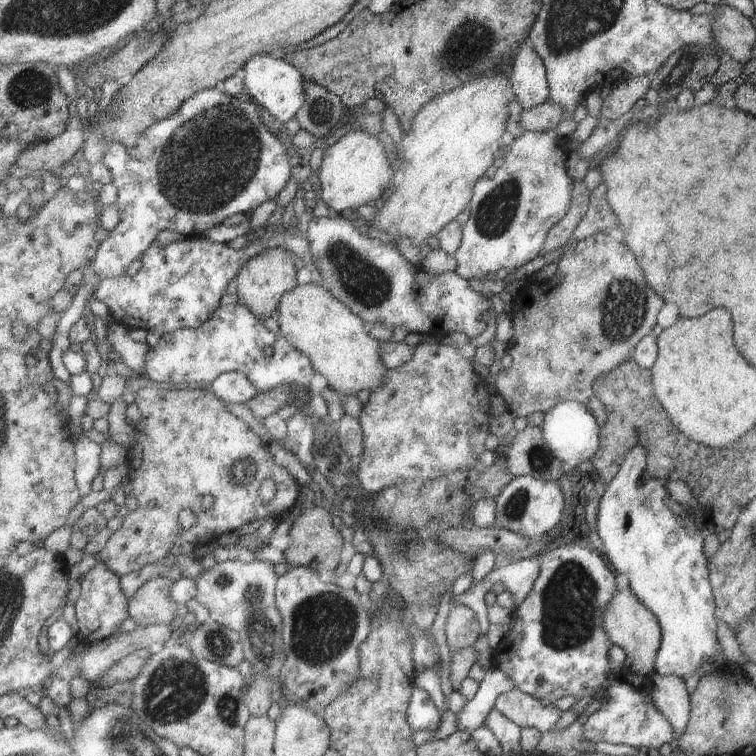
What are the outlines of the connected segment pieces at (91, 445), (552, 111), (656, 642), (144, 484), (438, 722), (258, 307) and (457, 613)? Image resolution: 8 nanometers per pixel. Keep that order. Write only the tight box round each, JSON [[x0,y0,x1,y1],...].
[[76,435,104,495],[520,101,564,131],[602,587,661,677],[97,386,302,576],[408,687,442,731],[235,246,300,318],[446,605,482,654]]

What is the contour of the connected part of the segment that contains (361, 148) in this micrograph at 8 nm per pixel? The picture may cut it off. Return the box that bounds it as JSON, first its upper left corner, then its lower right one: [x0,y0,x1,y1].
[319,130,396,214]

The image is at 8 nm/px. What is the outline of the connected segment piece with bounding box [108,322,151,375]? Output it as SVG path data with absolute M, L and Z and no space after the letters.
M114 322L108 328L108 339L113 350L121 354L123 362L140 375L146 375L146 364L151 347L135 335L128 326Z

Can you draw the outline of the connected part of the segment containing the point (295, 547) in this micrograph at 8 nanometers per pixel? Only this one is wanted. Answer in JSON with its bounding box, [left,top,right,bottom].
[280,504,344,574]

